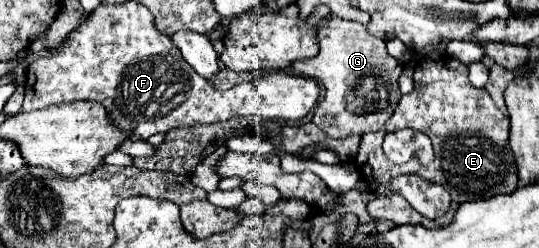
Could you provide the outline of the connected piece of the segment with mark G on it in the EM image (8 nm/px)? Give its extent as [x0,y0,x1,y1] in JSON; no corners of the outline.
[292,16,404,140]

